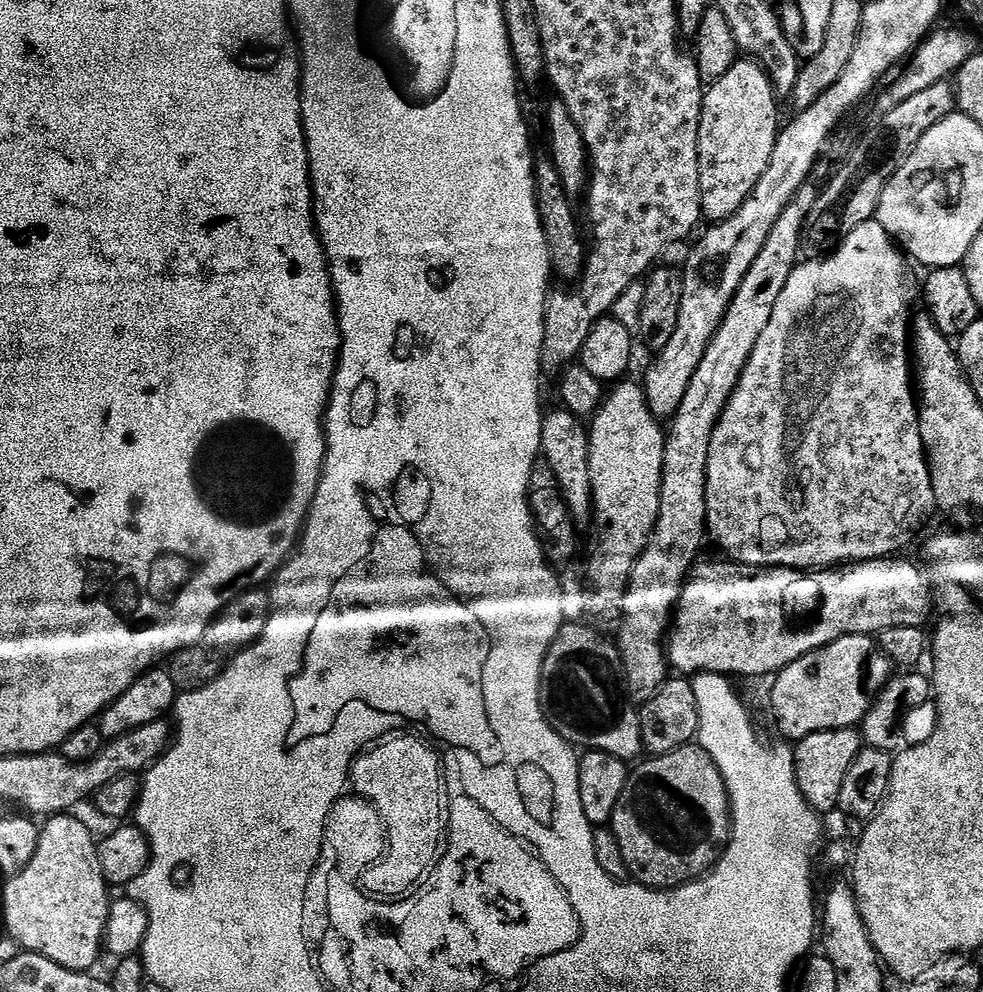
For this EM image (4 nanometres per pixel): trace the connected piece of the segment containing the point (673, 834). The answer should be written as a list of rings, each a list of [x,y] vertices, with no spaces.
[[[693,742],[665,756],[646,760],[631,769],[628,784],[614,810],[610,827],[618,838],[629,877],[651,890],[671,890],[707,877],[716,867],[730,839],[732,809],[722,774],[714,758],[710,758],[710,754],[706,754],[699,743]]]

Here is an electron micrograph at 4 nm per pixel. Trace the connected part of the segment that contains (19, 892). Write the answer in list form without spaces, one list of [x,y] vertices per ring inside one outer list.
[[[61,814],[53,816],[47,821],[48,825],[43,825],[40,828],[40,841],[36,847],[34,858],[30,858],[28,865],[20,872],[15,873],[11,877],[12,880],[4,888],[4,924],[8,927],[7,935],[15,940],[23,951],[37,952],[46,958],[50,958],[50,962],[58,962],[58,966],[64,966],[66,970],[74,972],[87,972],[93,971],[92,967],[96,964],[96,959],[99,958],[100,952],[102,956],[102,949],[104,948],[104,931],[106,930],[106,922],[108,921],[108,910],[110,907],[110,887],[107,881],[103,878],[102,866],[99,865],[98,860],[98,840],[92,837],[92,832],[80,820],[75,820],[75,815]]]

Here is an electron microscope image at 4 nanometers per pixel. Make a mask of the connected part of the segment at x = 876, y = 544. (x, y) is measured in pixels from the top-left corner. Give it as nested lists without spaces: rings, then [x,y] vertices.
[[[875,219],[862,222],[858,230],[854,230],[851,236],[845,238],[844,243],[831,253],[827,258],[808,258],[802,266],[797,267],[786,290],[782,290],[782,298],[774,305],[772,323],[766,326],[766,330],[758,338],[755,353],[748,359],[748,367],[740,378],[740,386],[734,390],[732,402],[726,406],[724,418],[718,422],[716,436],[710,438],[710,458],[708,459],[708,522],[706,525],[707,535],[729,556],[729,561],[737,560],[737,565],[747,566],[752,570],[767,570],[770,568],[799,568],[801,570],[823,570],[849,564],[860,564],[864,560],[883,560],[895,557],[912,540],[912,535],[928,520],[928,515],[934,512],[934,497],[932,495],[932,483],[928,462],[924,455],[924,444],[921,442],[921,434],[918,427],[918,400],[914,395],[914,384],[910,379],[910,317],[913,315],[912,303],[918,300],[918,280],[908,269],[909,261],[900,260],[902,252],[894,243],[892,237],[884,234],[883,228],[879,227]]]

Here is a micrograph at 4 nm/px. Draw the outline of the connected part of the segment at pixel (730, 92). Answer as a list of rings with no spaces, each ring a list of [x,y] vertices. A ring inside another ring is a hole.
[[[747,58],[737,59],[721,80],[705,91],[698,130],[700,210],[705,221],[723,222],[730,219],[751,198],[758,182],[766,174],[766,168],[770,166],[770,154],[774,154],[776,137],[782,128],[782,120],[776,117],[776,103],[778,97],[768,75],[763,68]]]

